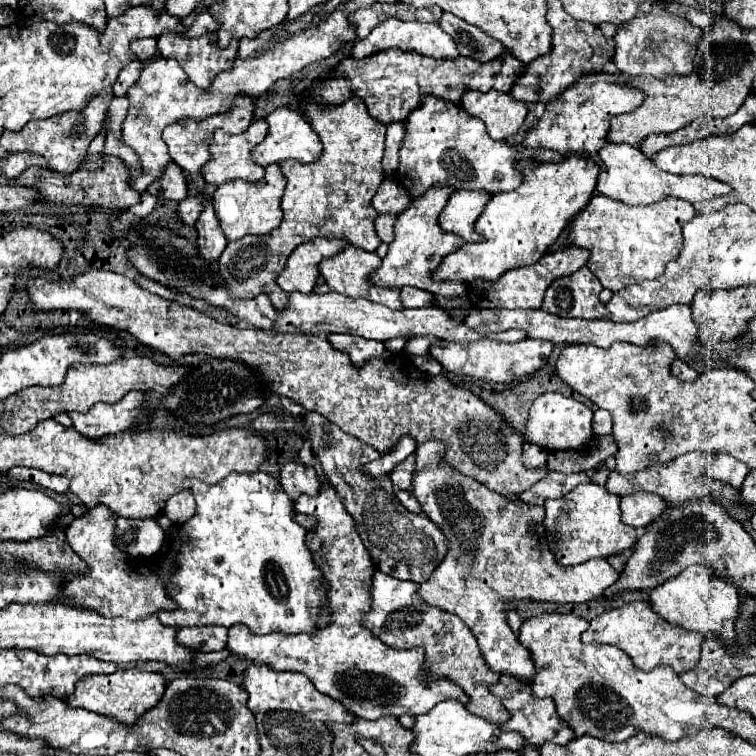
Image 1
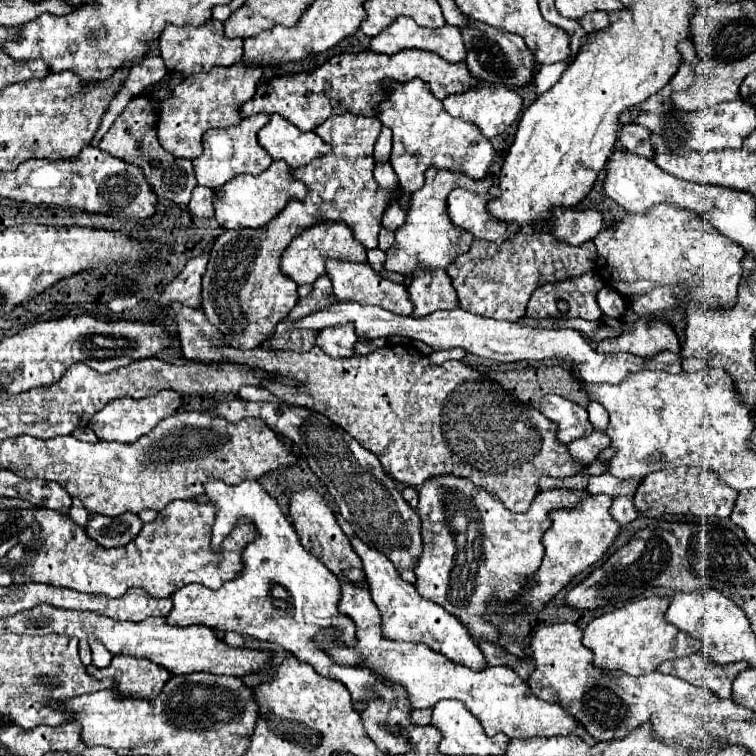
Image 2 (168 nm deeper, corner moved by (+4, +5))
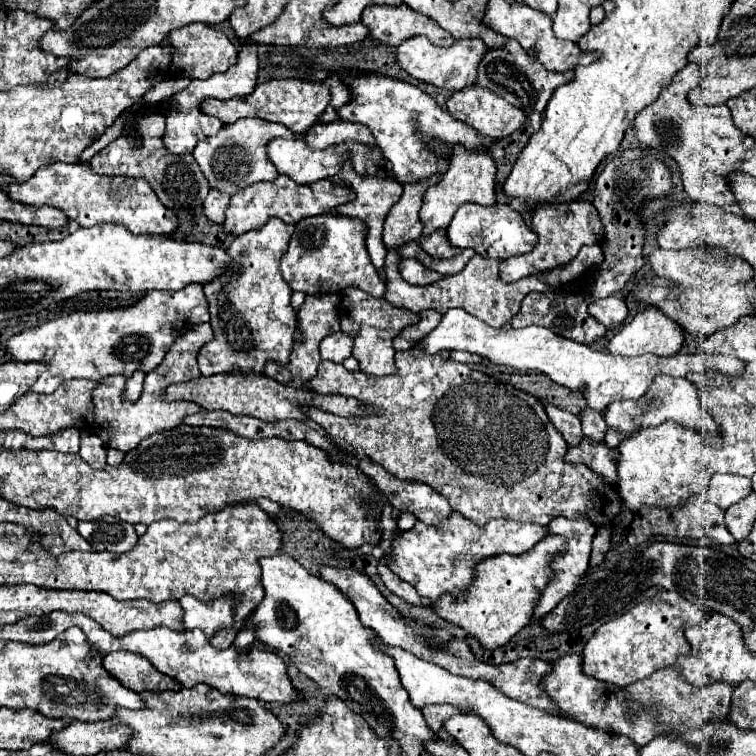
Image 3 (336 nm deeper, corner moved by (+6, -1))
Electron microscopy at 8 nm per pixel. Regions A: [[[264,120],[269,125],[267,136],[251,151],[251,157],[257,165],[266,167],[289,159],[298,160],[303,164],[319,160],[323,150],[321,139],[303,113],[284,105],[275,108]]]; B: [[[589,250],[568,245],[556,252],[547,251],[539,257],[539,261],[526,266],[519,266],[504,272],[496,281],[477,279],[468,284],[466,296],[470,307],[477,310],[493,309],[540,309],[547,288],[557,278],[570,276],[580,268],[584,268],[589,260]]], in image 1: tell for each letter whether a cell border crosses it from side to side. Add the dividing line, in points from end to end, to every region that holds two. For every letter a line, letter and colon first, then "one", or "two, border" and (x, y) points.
A: one
B: one

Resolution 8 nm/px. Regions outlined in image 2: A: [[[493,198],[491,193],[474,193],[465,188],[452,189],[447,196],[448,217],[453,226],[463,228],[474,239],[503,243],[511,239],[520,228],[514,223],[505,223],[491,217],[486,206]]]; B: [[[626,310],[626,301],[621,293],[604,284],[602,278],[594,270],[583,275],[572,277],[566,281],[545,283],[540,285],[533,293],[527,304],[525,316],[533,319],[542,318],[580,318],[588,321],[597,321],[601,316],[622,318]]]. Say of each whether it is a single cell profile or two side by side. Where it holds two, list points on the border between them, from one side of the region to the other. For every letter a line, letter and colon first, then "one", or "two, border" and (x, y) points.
A: one
B: two, border (604, 284), (595, 297), (596, 303), (604, 315)

